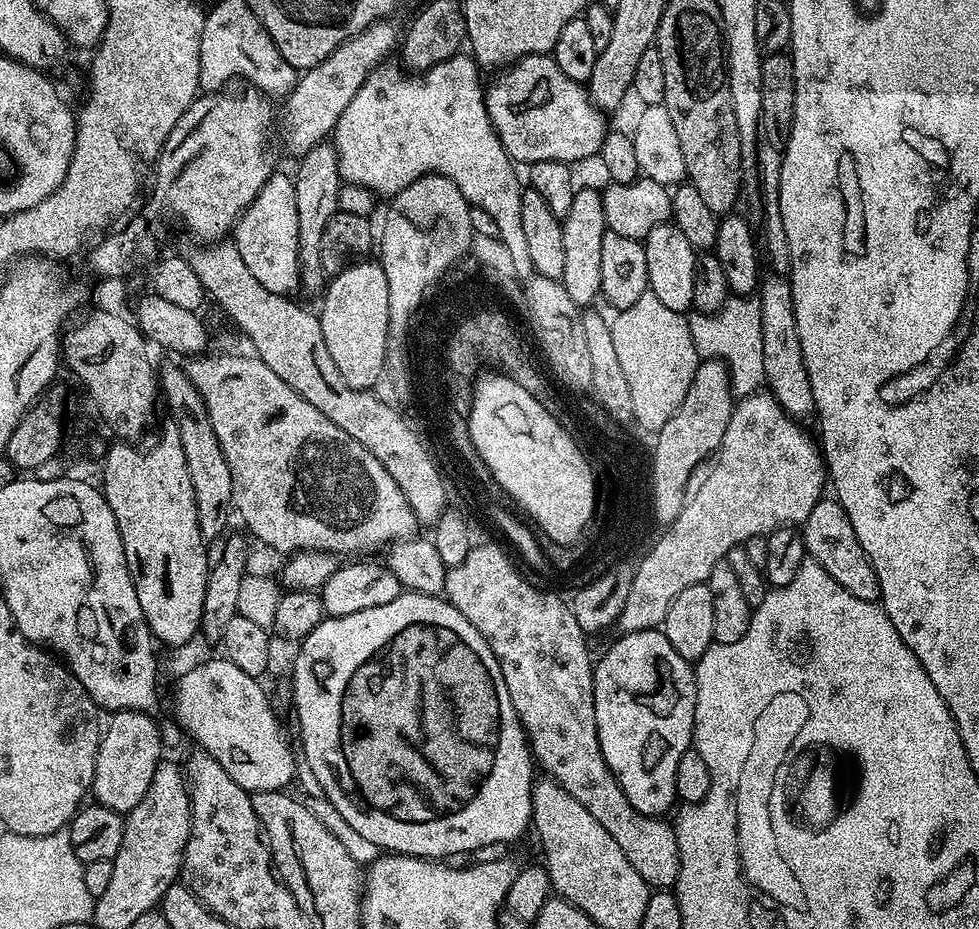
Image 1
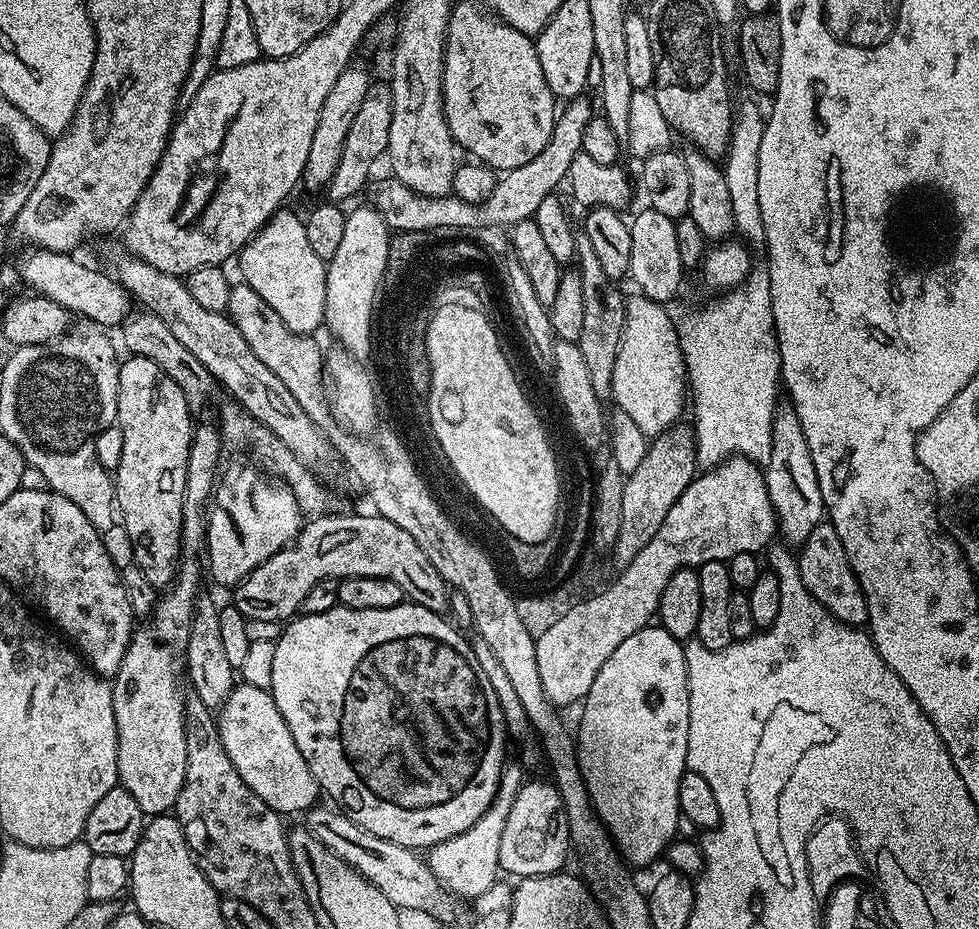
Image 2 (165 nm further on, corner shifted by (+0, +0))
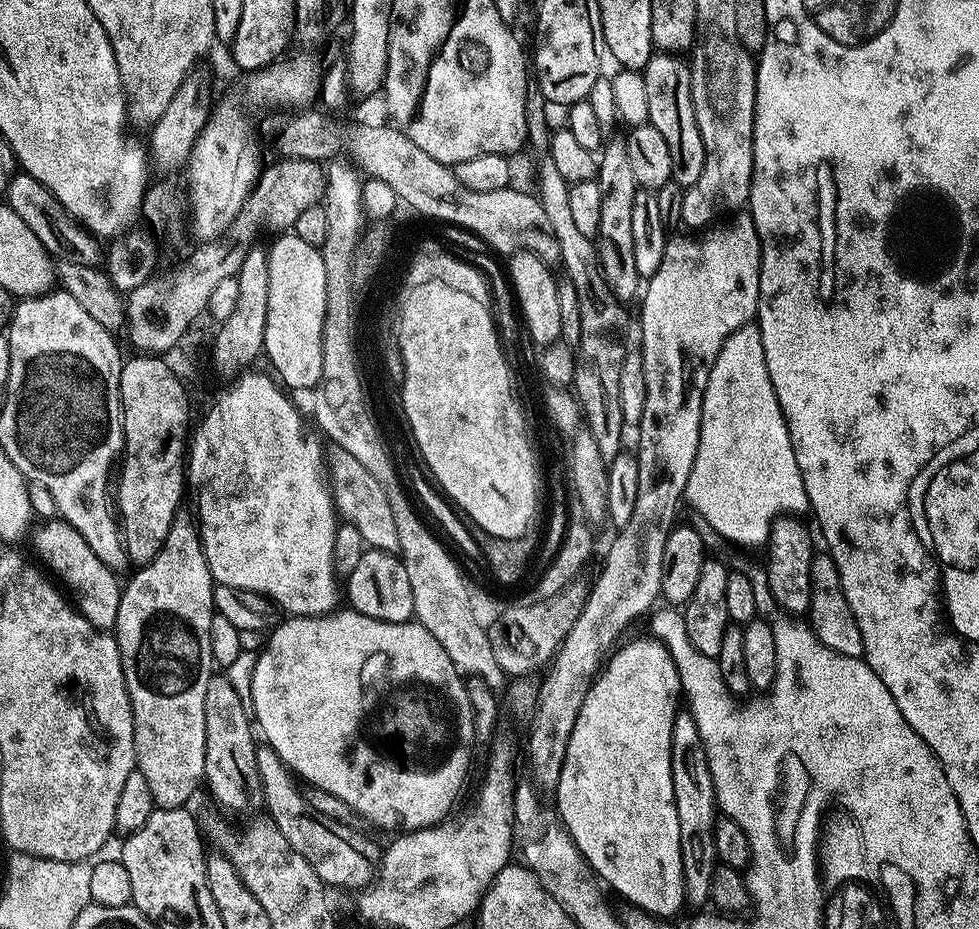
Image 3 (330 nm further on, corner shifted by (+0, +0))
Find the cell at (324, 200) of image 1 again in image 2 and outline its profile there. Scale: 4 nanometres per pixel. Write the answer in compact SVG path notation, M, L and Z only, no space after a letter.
M349 66L344 73L330 86L330 94L326 94L326 102L322 102L322 110L318 114L318 124L314 126L314 138L310 141L310 152L306 154L306 164L302 175L303 187L316 192L327 189L334 178L334 170L338 170L338 162L342 158L342 146L346 146L346 134L354 123L354 114L358 114L358 106L362 106L362 98L366 98L370 77L364 68Z

